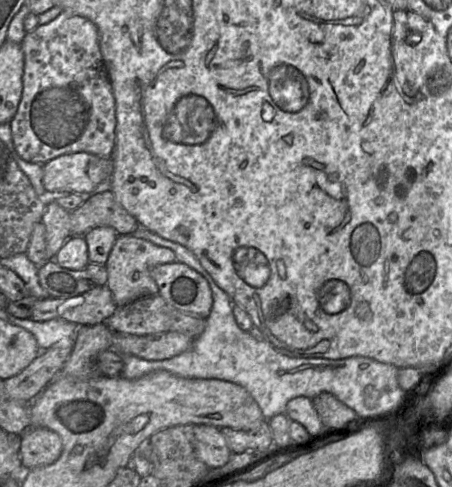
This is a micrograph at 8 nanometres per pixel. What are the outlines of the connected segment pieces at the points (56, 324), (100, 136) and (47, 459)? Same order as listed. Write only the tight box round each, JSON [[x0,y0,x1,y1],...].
[[8,318,79,354],[9,10,116,165],[20,428,62,469]]

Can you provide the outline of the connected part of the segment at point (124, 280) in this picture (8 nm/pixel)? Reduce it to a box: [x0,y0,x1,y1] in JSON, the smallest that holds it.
[105,234,175,307]

